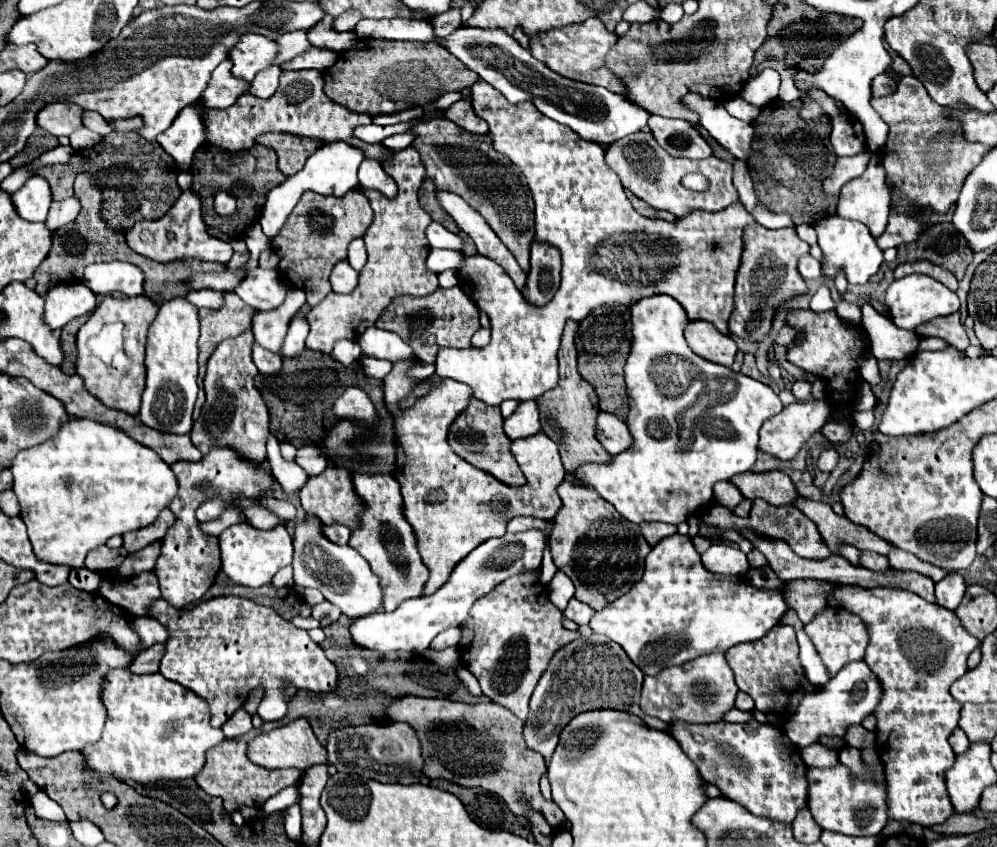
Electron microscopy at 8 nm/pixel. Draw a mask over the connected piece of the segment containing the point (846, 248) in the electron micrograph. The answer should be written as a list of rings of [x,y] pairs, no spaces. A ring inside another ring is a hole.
[[[827,217],[815,225],[818,245],[823,251],[821,271],[827,279],[835,279],[837,273],[845,273],[847,281],[869,281],[883,263],[883,251],[877,247],[869,229],[859,221],[849,221],[843,217]]]

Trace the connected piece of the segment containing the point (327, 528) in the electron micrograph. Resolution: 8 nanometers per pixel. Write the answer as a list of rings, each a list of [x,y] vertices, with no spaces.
[[[341,523],[321,525],[321,533],[323,533],[329,541],[333,541],[333,543],[337,543],[337,545],[345,545],[345,543],[349,541],[349,537],[351,537],[351,529],[345,527],[345,525],[341,525]]]

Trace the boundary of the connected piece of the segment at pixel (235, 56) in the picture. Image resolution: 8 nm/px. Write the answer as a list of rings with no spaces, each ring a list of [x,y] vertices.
[[[245,33],[229,51],[229,59],[233,63],[231,73],[233,77],[251,83],[259,71],[273,65],[275,57],[277,41],[257,33]]]

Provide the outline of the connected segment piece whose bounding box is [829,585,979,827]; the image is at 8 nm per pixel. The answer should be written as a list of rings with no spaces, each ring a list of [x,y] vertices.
[[[837,585],[833,597],[829,599],[839,601],[841,607],[859,615],[865,621],[871,637],[863,661],[879,679],[883,691],[879,705],[873,709],[873,715],[877,719],[875,751],[883,763],[885,785],[889,793],[889,819],[919,823],[923,827],[945,823],[947,817],[953,813],[953,805],[945,787],[945,771],[955,763],[955,753],[947,739],[957,727],[961,711],[961,703],[951,697],[949,687],[965,675],[967,657],[975,647],[979,647],[979,639],[965,631],[953,611],[947,611],[935,603],[921,601],[921,597],[917,597],[915,593],[909,593],[899,587],[887,585],[863,589],[857,585]]]

